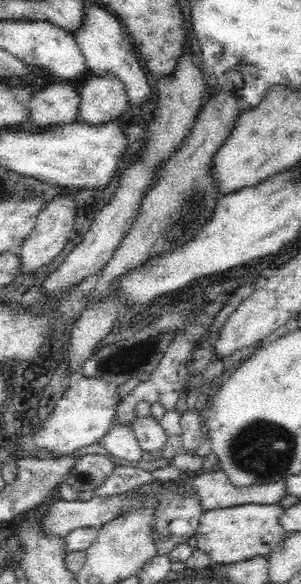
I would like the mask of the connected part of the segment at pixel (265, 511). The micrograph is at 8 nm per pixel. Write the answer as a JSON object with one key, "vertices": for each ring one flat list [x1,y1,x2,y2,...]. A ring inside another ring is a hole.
{"vertices":[[241,504,227,508,204,510,196,534,196,549,209,555,211,563,228,565,249,560,255,556,268,556,285,537,280,525,284,508,279,504]]}

